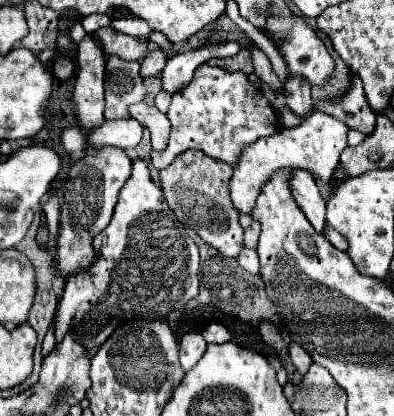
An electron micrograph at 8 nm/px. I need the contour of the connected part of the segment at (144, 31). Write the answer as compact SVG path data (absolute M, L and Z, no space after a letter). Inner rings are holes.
M122 17L122 19L112 19L112 27L124 35L132 35L138 41L148 41L150 39L150 27L146 21L138 17Z

